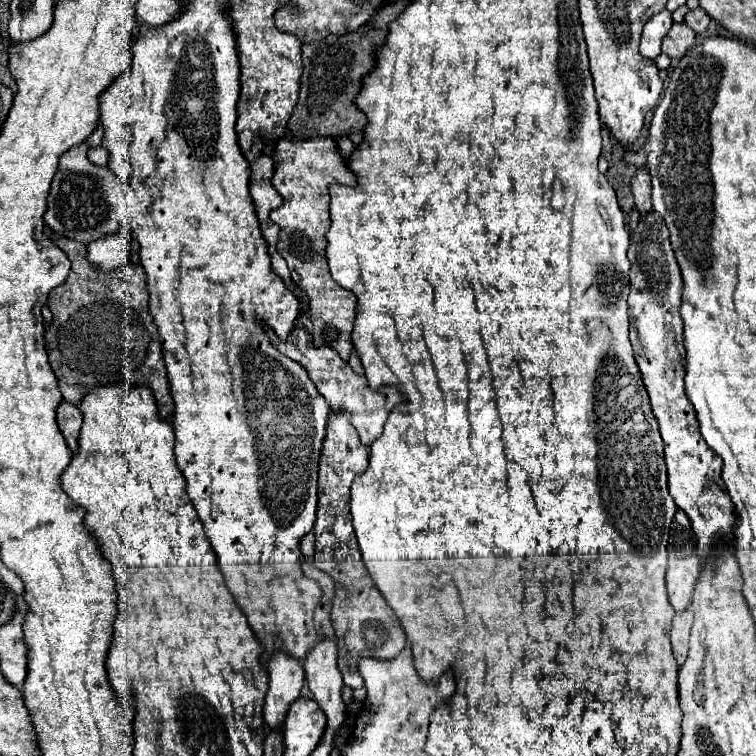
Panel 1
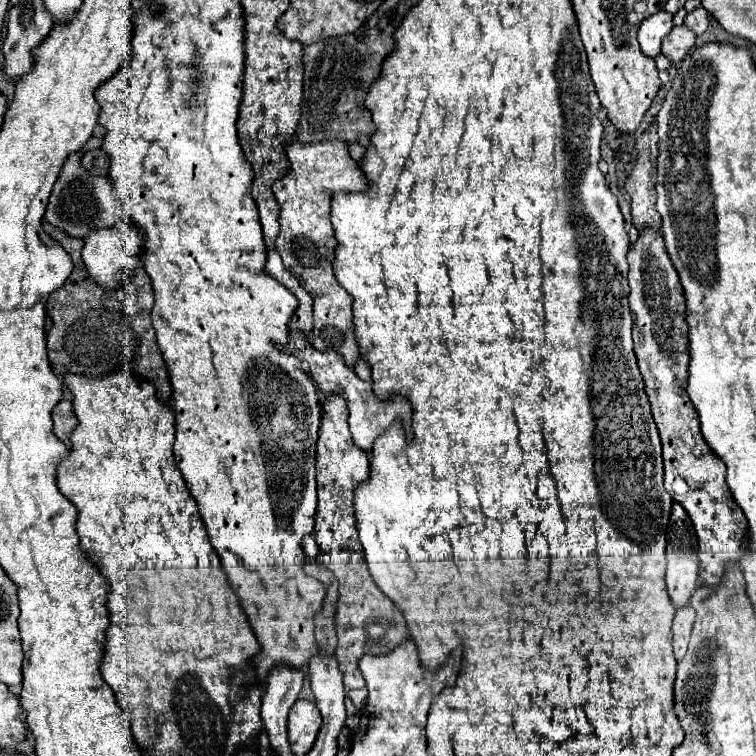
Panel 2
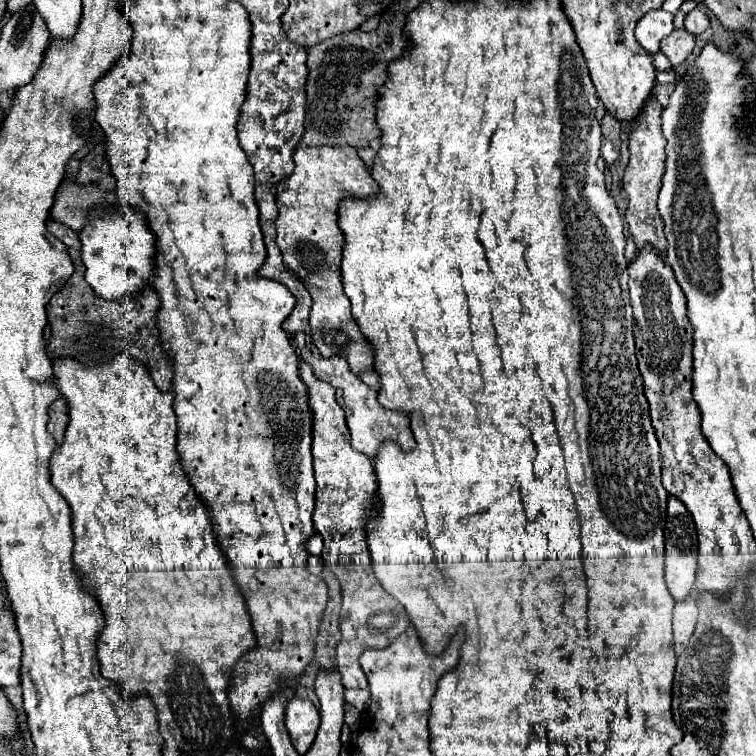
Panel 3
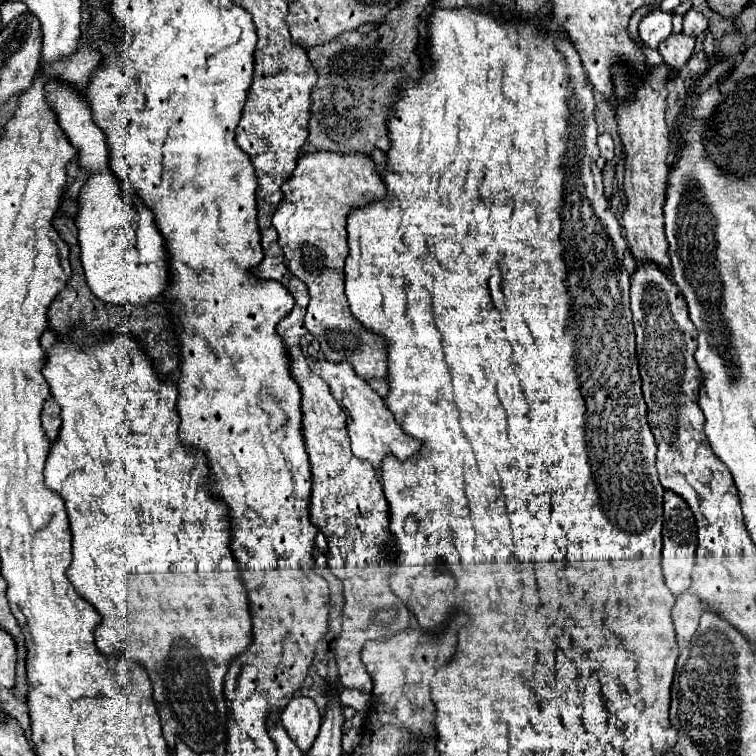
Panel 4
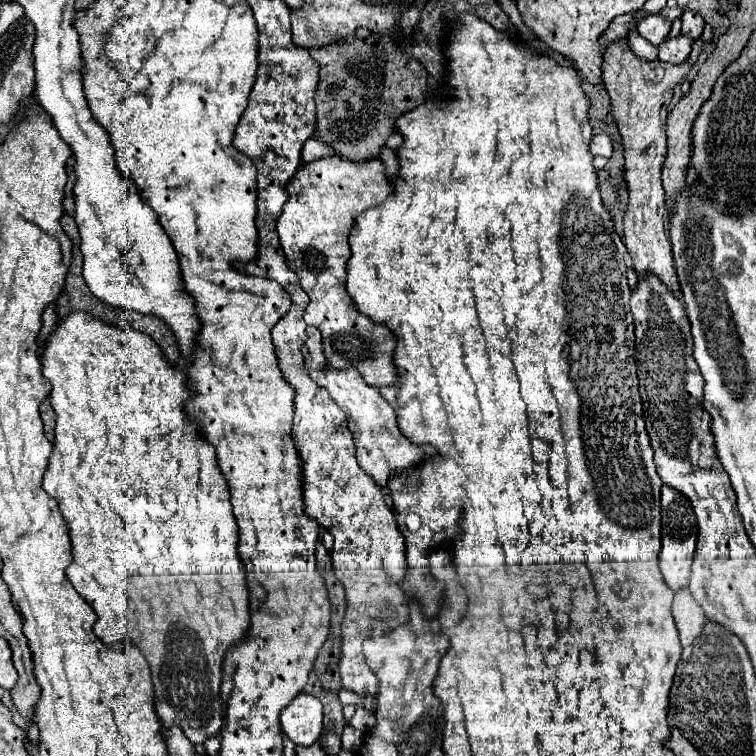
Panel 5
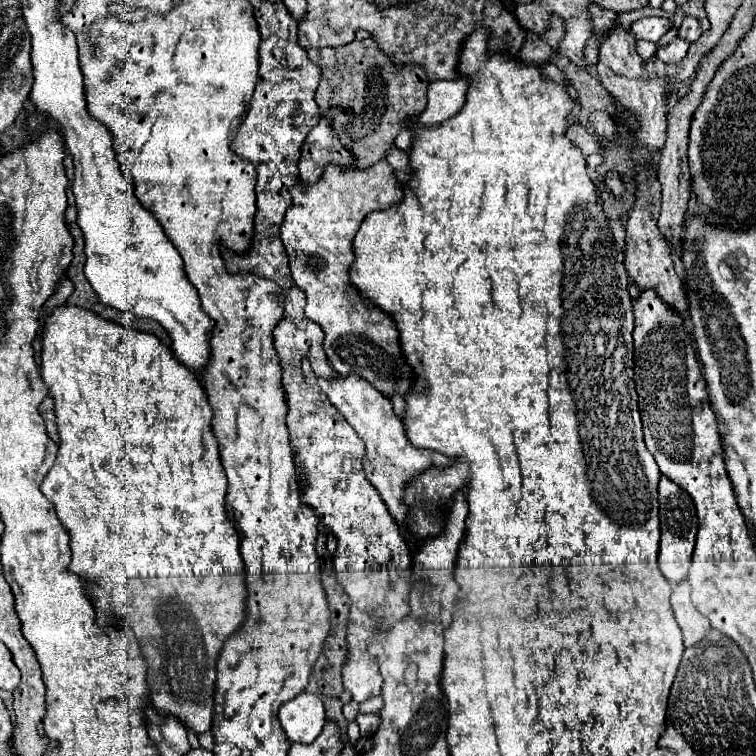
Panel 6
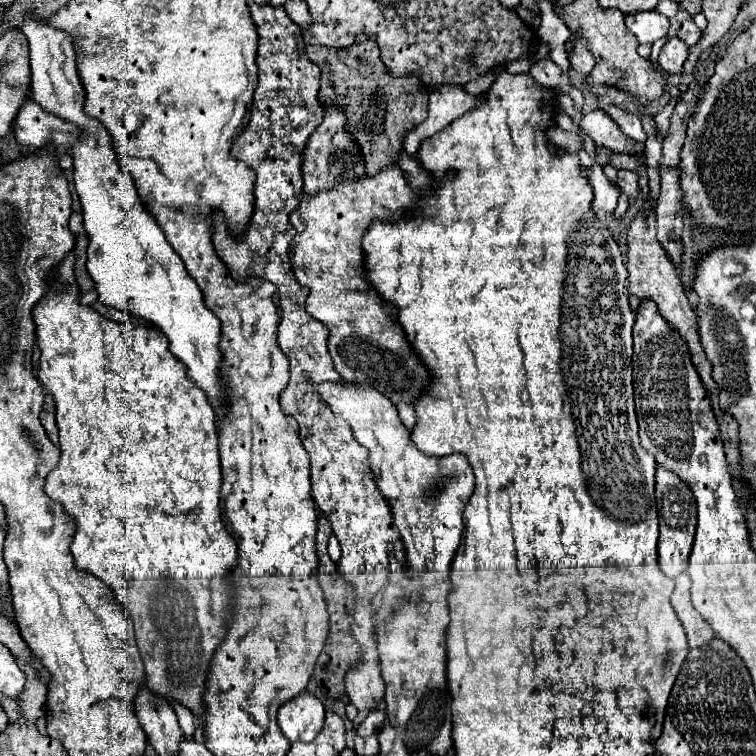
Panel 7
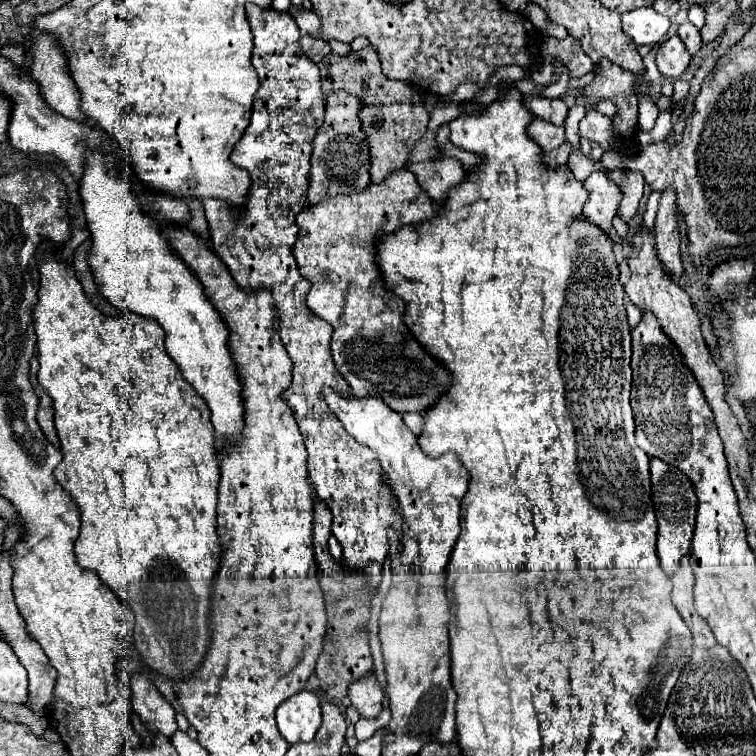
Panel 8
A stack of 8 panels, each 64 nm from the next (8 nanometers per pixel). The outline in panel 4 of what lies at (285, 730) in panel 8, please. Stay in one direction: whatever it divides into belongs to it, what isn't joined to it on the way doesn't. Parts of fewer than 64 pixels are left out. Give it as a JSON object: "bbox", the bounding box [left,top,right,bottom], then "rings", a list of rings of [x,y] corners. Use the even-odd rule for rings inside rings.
{"bbox":[280,696,322,752],"rings":[[[294,696],[282,710],[280,722],[286,728],[288,736],[296,742],[296,746],[302,752],[308,752],[318,736],[322,716],[314,700],[306,696]]]}

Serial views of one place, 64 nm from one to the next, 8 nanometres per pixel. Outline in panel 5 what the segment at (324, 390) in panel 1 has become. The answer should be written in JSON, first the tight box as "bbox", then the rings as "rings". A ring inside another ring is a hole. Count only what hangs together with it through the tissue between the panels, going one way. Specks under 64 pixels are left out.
{"bbox":[320,366,436,488],"rings":[[[326,366],[320,372],[320,384],[330,392],[332,400],[348,414],[348,430],[354,438],[356,448],[356,460],[358,464],[380,484],[386,488],[388,476],[392,472],[402,472],[404,468],[410,468],[428,456],[434,456],[436,450],[432,446],[418,446],[410,442],[396,424],[394,408],[380,396],[380,392],[368,384],[364,384],[360,372],[356,368],[332,368]]]}

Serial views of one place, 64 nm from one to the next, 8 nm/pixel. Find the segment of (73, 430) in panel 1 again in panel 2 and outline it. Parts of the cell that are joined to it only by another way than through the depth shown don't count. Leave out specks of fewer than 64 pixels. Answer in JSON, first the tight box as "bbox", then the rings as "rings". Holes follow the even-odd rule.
{"bbox":[52,398,76,448],"rings":[[[68,398],[60,400],[52,412],[52,418],[54,418],[54,430],[56,430],[56,436],[70,448],[70,434],[76,426],[76,414],[74,414],[74,408],[72,408],[72,402]]]}

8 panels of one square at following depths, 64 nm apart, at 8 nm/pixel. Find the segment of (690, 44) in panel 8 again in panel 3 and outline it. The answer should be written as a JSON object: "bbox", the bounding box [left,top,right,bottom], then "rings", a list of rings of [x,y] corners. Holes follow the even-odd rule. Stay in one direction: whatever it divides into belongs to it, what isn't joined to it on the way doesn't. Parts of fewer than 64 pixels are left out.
{"bbox":[684,8,710,34],"rings":[[[694,8],[690,14],[686,14],[686,20],[684,20],[684,28],[690,32],[690,34],[702,34],[706,28],[710,26],[710,20],[706,16],[706,12],[702,12],[700,8]]]}

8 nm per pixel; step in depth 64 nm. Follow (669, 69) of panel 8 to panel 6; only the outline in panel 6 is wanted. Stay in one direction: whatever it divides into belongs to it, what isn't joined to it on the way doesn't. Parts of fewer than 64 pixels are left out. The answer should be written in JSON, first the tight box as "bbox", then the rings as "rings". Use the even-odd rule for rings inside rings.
{"bbox":[656,38,690,64],"rings":[[[674,38],[668,46],[660,46],[658,52],[656,52],[656,56],[658,56],[662,62],[666,62],[666,64],[678,64],[678,62],[686,56],[688,46],[690,46],[690,44],[688,44],[686,40]]]}

